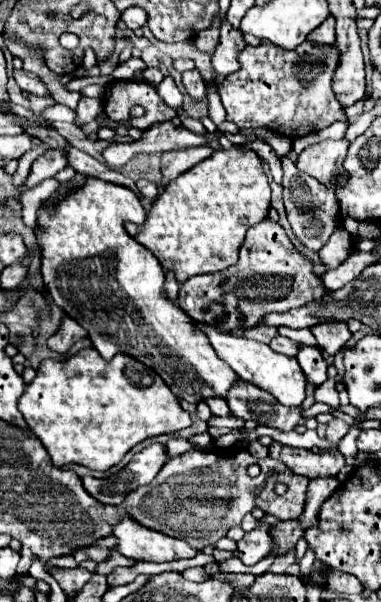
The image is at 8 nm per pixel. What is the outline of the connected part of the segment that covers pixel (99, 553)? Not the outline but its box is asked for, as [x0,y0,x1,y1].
[75,537,119,563]

